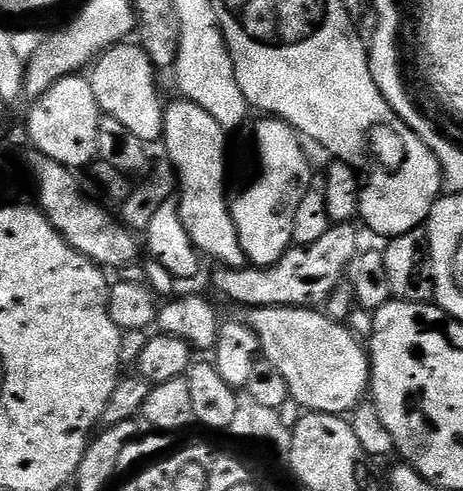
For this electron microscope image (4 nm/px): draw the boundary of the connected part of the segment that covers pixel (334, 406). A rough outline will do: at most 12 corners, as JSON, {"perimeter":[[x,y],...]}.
{"perimeter":[[258,307],[264,362],[306,412],[348,416],[371,387],[344,322]]}

